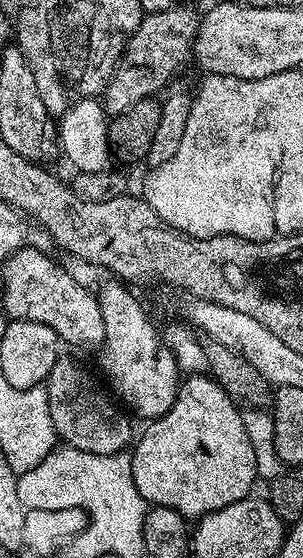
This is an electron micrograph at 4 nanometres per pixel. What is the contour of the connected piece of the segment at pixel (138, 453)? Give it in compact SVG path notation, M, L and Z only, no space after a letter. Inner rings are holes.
M189 374L187 378L181 382L176 389L174 403L170 405L170 409L162 417L151 420L147 424L148 427L144 432L139 432L138 438L134 443L134 450L131 452L132 457L132 472L134 473L134 485L138 485L138 493L144 498L148 505L158 507L169 507L185 517L203 517L214 513L218 509L226 509L226 505L234 505L234 501L242 501L249 498L253 494L252 486L258 483L256 475L256 465L254 451L251 449L250 439L246 435L246 425L243 424L244 415L241 408L233 403L232 399L225 391L220 388L216 380L209 377L207 374Z

